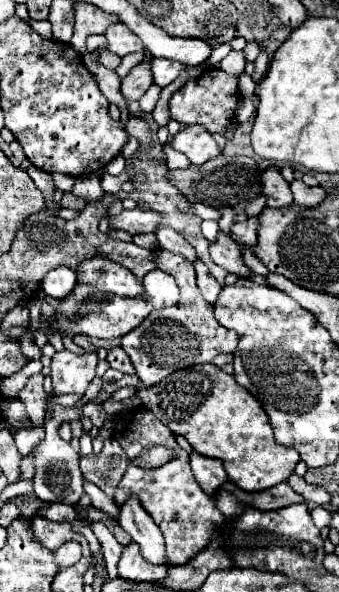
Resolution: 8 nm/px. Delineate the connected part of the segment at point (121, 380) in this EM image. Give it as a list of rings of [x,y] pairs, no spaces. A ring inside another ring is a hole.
[[[112,368],[106,370],[106,374],[102,376],[102,390],[96,398],[96,404],[102,404],[104,400],[108,400],[118,388],[124,388],[124,386],[130,386],[130,388],[138,388],[140,384],[140,378],[134,374],[134,376],[126,376],[126,374],[120,374],[120,372],[114,372]]]

